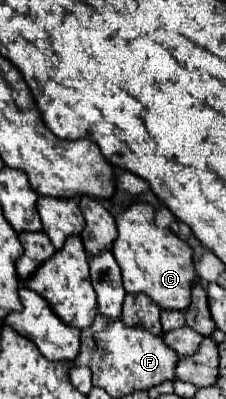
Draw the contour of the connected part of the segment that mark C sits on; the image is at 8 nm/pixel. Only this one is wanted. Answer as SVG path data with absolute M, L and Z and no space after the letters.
M144 202L132 204L120 216L116 216L116 226L118 238L114 242L112 254L122 270L126 292L142 292L164 310L188 310L192 282L198 280L192 260L192 248L168 228L158 228L154 224L154 208Z

